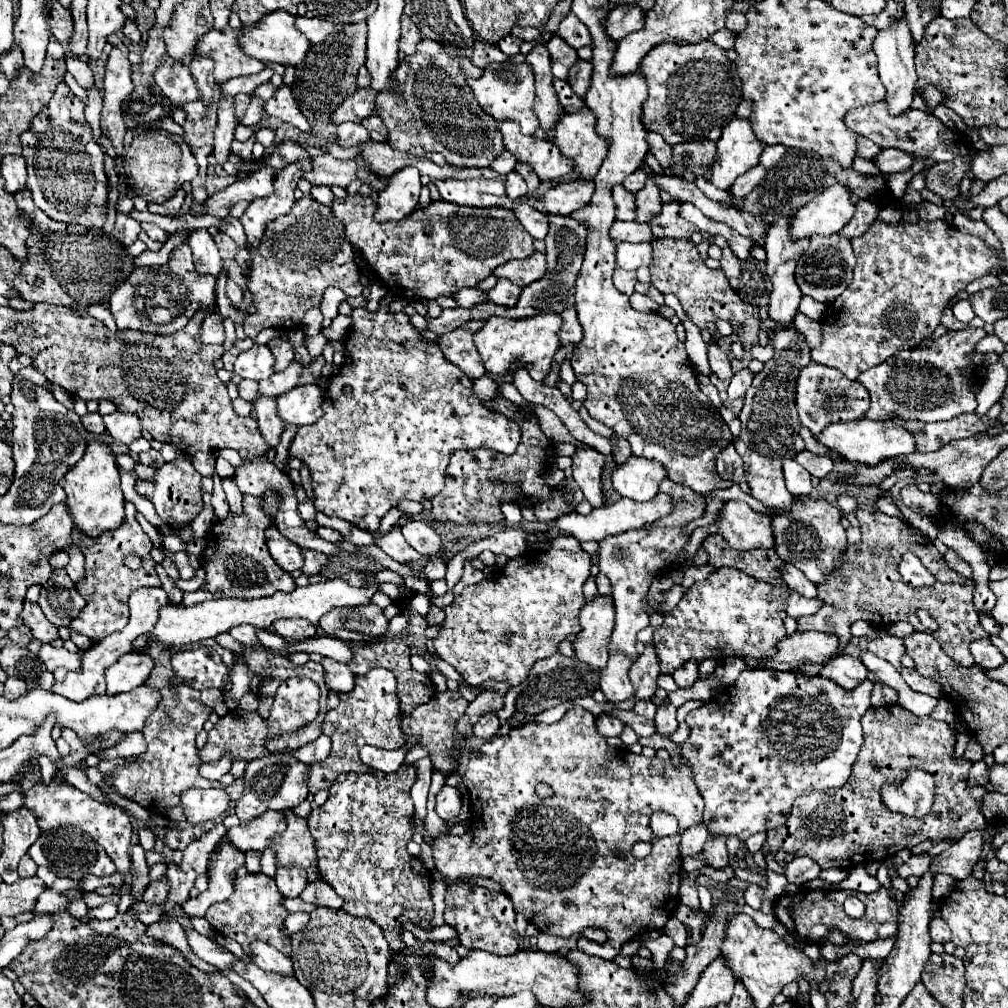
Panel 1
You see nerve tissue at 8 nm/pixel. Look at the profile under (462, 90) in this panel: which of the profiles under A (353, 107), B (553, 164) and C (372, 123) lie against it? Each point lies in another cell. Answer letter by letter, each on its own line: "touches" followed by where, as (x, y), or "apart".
A: touches (374, 102)
B: touches (502, 135)
C: touches (383, 123)

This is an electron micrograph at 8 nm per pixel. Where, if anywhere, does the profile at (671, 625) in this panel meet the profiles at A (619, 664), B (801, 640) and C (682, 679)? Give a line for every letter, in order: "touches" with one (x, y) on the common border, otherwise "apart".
A: apart
B: touches (775, 648)
C: touches (684, 663)

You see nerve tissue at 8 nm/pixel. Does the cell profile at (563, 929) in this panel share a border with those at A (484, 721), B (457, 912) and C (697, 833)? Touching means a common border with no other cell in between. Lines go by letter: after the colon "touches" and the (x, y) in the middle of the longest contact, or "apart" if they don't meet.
A: touches (489, 739)
B: touches (510, 900)
C: touches (680, 837)

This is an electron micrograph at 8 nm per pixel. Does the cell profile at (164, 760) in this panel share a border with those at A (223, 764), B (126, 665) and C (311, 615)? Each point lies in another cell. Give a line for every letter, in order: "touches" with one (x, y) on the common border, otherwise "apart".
A: touches (205, 776)
B: touches (153, 663)
C: touches (164, 645)

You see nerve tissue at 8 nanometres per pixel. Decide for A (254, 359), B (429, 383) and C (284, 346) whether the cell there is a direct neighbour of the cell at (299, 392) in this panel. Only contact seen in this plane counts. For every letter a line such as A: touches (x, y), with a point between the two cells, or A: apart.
A: apart
B: touches (321, 414)
C: apart

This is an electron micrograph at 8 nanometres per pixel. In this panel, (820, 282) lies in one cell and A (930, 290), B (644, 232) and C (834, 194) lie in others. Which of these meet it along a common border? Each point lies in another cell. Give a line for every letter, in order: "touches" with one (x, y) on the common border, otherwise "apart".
A: touches (852, 275)
B: apart
C: touches (825, 235)

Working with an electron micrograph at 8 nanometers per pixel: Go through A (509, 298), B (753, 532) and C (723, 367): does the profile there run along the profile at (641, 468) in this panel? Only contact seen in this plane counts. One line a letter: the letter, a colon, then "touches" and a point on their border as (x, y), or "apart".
A: apart
B: apart
C: apart

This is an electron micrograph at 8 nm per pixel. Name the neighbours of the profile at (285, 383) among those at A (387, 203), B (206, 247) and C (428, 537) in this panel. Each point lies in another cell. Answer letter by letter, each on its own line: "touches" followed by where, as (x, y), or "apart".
A: apart
B: apart
C: apart

